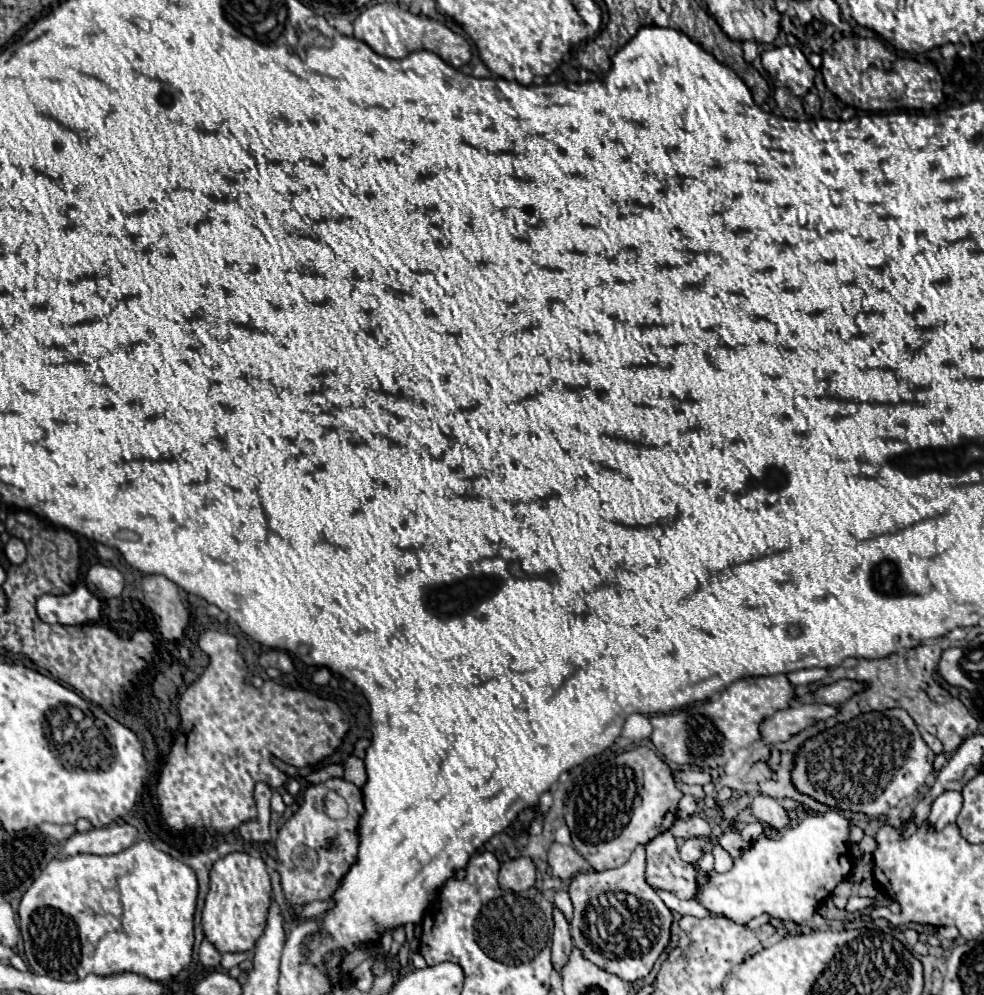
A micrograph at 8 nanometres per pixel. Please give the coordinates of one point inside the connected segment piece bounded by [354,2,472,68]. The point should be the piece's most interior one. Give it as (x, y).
(392, 32)

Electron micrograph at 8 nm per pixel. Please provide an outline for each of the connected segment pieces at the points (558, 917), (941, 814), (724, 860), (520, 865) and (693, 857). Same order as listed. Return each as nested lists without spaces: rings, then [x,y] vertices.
[[[554,908],[554,924],[556,926],[554,926],[554,936],[552,936],[552,966],[556,972],[562,972],[572,952],[572,940],[570,940],[568,922],[556,908]]]
[[[960,792],[940,794],[936,798],[936,804],[932,804],[932,812],[928,816],[930,830],[942,830],[946,824],[954,824],[960,808],[962,808]]]
[[[714,848],[714,858],[716,858],[716,864],[714,864],[714,870],[716,872],[728,872],[730,868],[732,868],[732,858],[730,858],[730,854],[726,852],[726,850],[722,850],[722,848]]]
[[[518,856],[518,858],[502,864],[498,882],[500,882],[500,888],[504,888],[504,890],[522,892],[522,890],[528,890],[534,886],[534,876],[536,876],[534,862],[526,856]]]
[[[688,838],[680,846],[680,858],[684,862],[696,862],[706,850],[708,850],[708,840],[706,838]]]

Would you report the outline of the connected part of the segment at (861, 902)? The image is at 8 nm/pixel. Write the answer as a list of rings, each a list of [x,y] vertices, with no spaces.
[[[852,895],[848,900],[845,910],[848,912],[862,911],[867,907],[872,906],[873,903],[874,900],[872,898],[863,898]]]

